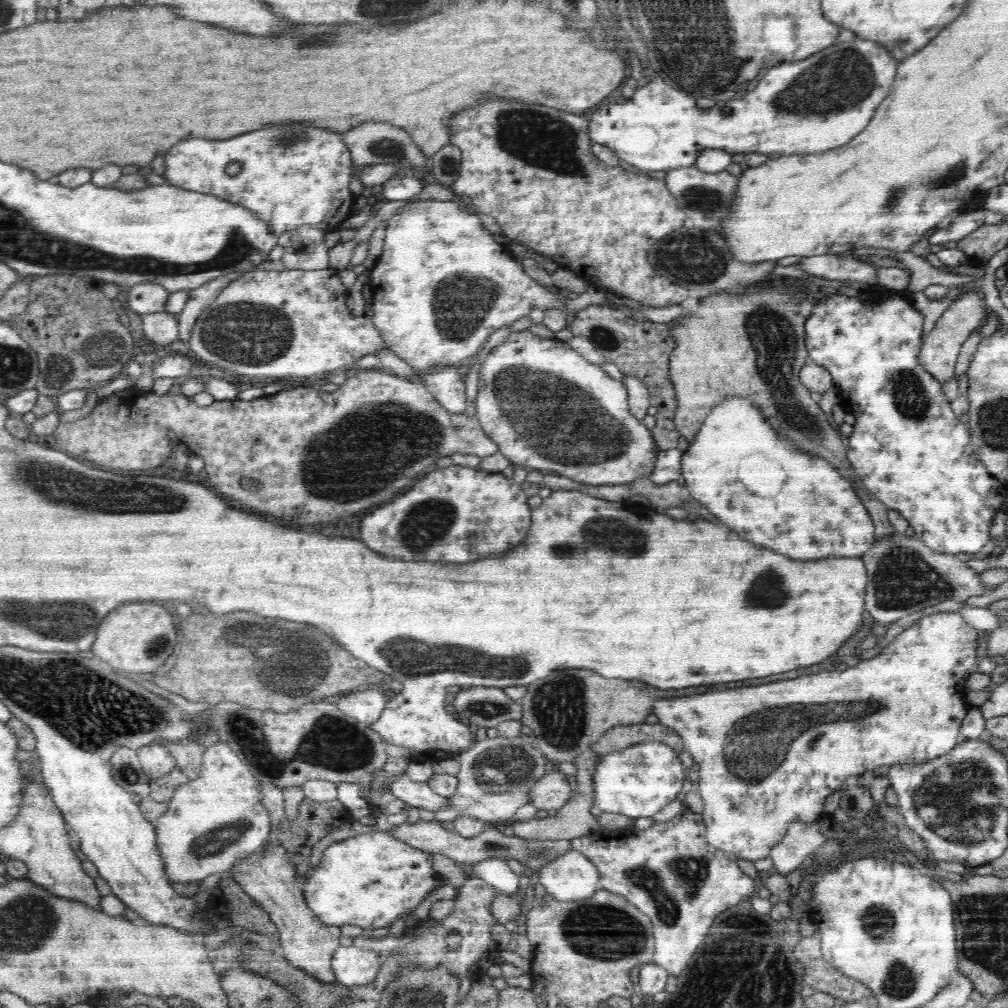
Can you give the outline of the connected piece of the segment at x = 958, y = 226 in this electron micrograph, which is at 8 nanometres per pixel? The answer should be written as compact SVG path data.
M969 208L960 213L947 228L938 229L929 236L930 244L946 244L952 240L958 241L984 225L984 209Z

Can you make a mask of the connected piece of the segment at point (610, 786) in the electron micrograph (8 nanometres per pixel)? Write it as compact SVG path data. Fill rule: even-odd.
M641 742L621 752L602 755L594 770L595 805L601 812L623 814L631 818L651 817L682 792L686 770L678 753L662 742Z

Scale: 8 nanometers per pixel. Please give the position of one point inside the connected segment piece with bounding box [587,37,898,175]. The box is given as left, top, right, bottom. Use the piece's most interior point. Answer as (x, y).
(810, 106)

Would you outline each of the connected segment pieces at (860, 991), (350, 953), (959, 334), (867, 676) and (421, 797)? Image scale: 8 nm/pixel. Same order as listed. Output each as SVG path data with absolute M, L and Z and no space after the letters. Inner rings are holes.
M821 934L801 937L793 950L795 959L804 967L804 984L813 990L830 994L843 1002L866 1000L871 991L861 982L846 976L833 964L826 962L821 953Z
M338 946L330 966L337 982L344 986L364 986L374 982L385 955L366 947Z
M976 291L962 294L957 298L948 311L940 317L930 334L923 336L921 347L918 353L919 365L926 369L938 382L948 382L952 376L955 376L955 364L962 343L968 339L968 336L976 330L980 320L987 316L990 310L982 306L982 300Z
M958 611L935 613L923 617L894 638L894 641L886 646L885 652L880 657L861 661L853 667L848 667L844 672L821 671L817 674L803 675L795 680L782 680L782 682L736 688L736 690L714 690L714 692L698 694L698 696L680 696L680 698L672 698L672 700L656 700L652 704L651 712L656 714L660 724L671 728L680 736L684 741L686 751L692 755L696 764L700 765L699 785L696 790L704 802L701 816L706 827L705 839L712 847L749 861L766 858L770 848L784 838L788 824L792 824L792 822L815 824L818 822L818 818L820 819L824 815L826 798L832 792L849 784L851 780L856 780L857 776L868 772L868 770L876 770L880 766L920 765L951 752L952 748L962 742L960 728L967 715L968 704L959 697L959 692L960 686L966 680L965 675L973 666L976 666L977 649L979 648L978 633L978 630L967 625Z
M405 774L400 775L394 782L388 784L388 792L403 800L410 806L424 808L430 812L438 812L448 808L450 801L434 792L426 782L414 782Z

